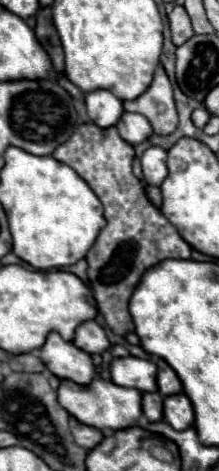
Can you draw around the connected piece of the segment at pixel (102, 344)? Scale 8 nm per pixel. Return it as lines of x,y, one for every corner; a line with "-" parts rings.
94,320
78,326
74,344
78,344
78,348
82,348
86,354
102,354
104,350
110,348
106,332

